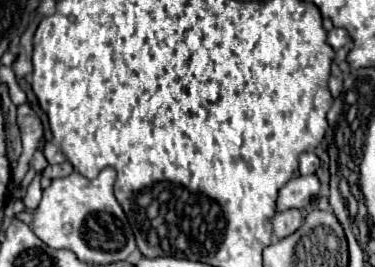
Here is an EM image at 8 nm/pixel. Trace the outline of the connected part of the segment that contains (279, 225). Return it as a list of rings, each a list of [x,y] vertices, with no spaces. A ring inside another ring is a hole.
[[[287,209],[279,211],[273,217],[273,233],[277,239],[285,239],[287,235],[293,235],[303,223],[303,215],[299,209]]]

